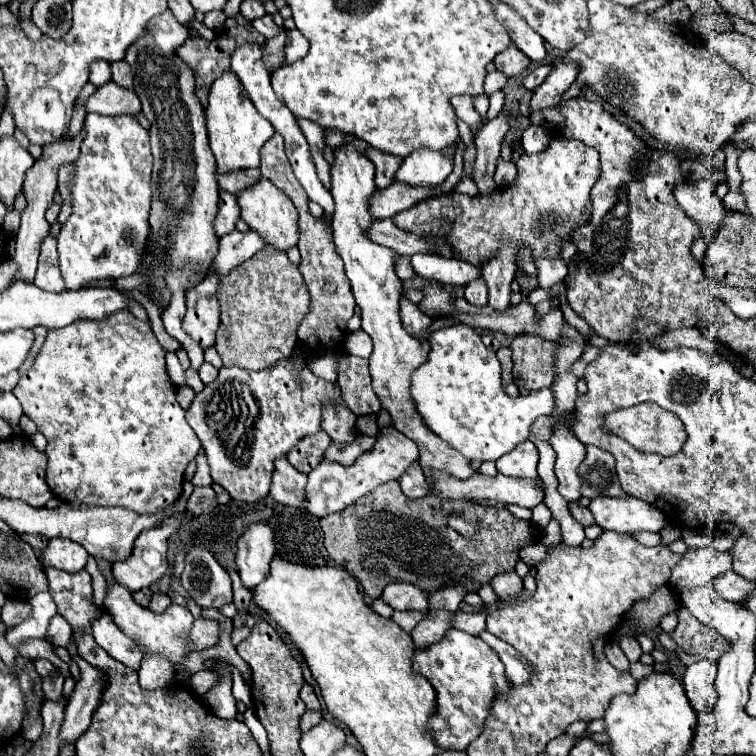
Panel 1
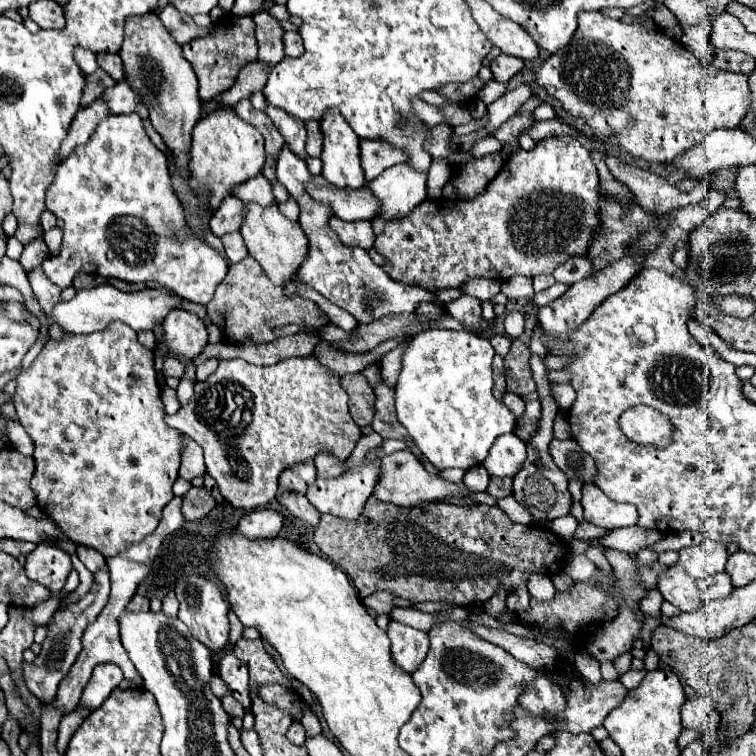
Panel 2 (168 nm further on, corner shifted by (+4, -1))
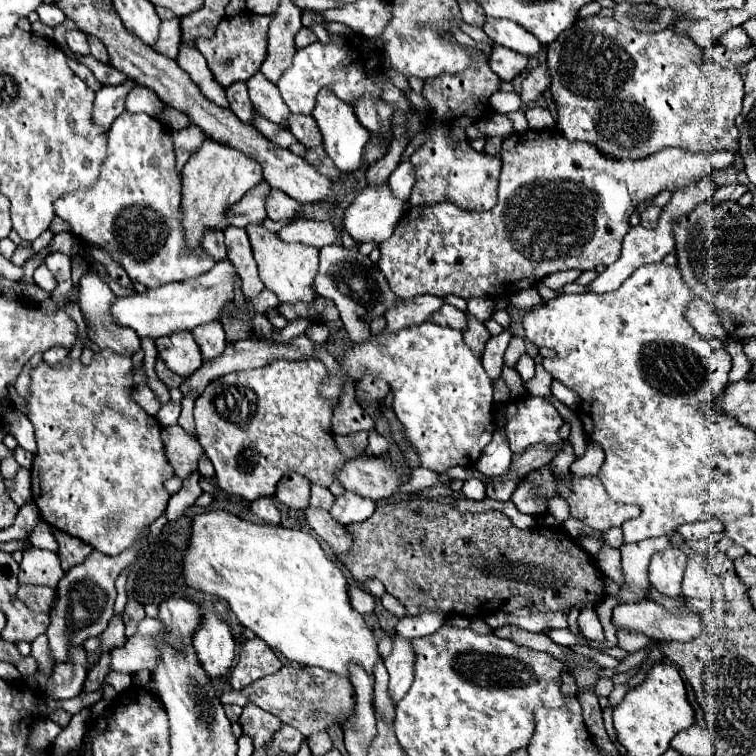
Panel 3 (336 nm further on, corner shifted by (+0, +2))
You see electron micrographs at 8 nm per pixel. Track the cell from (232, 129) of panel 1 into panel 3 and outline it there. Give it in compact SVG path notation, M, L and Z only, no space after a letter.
M205 138L203 144L199 146L197 152L189 158L189 162L183 168L183 228L185 228L185 238L189 246L199 246L201 234L205 228L215 228L215 230L225 230L227 222L223 218L225 210L239 202L245 192L261 184L263 180L263 166L243 154L241 150L227 146L223 142L217 142L213 138Z

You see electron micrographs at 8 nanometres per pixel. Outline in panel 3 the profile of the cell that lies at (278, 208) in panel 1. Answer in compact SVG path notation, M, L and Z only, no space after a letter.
M255 222L247 226L247 234L251 240L253 256L259 266L259 278L271 292L277 294L281 302L311 302L315 292L311 288L313 278L319 268L319 248L307 244L289 244L279 238L277 232L271 232L263 226L263 222Z

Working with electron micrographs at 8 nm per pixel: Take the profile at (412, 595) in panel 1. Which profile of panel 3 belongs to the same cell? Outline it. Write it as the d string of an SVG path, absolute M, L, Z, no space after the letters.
M359 586L349 588L349 598L351 598L351 606L359 610L359 614L371 614L375 610L375 598Z

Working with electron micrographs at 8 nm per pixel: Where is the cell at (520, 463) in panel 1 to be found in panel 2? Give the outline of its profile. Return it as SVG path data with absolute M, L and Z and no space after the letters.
M505 433L495 439L483 467L489 475L515 475L523 467L525 457L525 443L515 433Z

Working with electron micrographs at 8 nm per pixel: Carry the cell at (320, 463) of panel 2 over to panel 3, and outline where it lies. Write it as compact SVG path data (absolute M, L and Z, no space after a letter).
M313 484L311 486L311 502L309 502L309 506L329 510L331 502L335 502L335 496L329 492L329 488L325 488L321 484Z

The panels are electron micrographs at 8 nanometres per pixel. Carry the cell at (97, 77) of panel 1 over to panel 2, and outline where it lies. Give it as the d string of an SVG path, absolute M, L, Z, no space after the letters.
M75 49L75 63L83 69L85 75L93 73L99 65L97 65L97 59L91 51L85 51L85 49Z

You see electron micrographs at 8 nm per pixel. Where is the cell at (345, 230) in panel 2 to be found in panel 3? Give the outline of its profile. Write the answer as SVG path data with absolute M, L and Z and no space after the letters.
M295 218L295 222L285 226L279 236L285 242L303 242L317 248L327 244L341 244L341 232L337 232L331 222L317 222L305 218Z

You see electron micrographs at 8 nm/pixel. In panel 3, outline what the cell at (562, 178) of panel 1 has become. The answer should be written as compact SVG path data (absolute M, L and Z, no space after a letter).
M527 130L525 134L511 134L503 140L501 148L501 176L499 198L493 210L471 212L451 202L433 206L413 206L395 228L393 236L379 244L381 258L379 270L385 274L391 290L401 298L413 298L417 294L433 296L459 296L463 288L465 300L473 296L509 298L519 290L535 286L545 276L559 270L593 270L597 264L613 264L621 250L621 240L629 230L629 216L637 204L657 196L661 190L679 190L695 180L701 180L715 170L729 168L739 152L713 150L713 152L687 152L679 148L663 148L651 158L643 160L611 160L605 158L593 144L567 140L559 130Z

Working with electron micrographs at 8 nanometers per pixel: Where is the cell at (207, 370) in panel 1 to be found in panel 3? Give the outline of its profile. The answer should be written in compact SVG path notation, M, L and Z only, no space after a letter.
M219 320L197 326L193 330L193 336L195 336L195 340L197 340L197 344L199 344L201 352L203 352L203 360L215 360L227 348L225 330L223 330L223 324Z

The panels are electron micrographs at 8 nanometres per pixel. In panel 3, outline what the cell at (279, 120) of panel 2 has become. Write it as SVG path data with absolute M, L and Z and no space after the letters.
M257 72L253 78L249 78L247 86L249 86L249 98L251 98L255 110L263 118L267 118L275 124L287 126L287 120L289 120L291 112L283 104L277 86L273 82L269 82L267 78L263 78L261 72Z

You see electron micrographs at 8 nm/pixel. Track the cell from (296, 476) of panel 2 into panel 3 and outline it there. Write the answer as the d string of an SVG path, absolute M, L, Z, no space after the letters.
M287 474L287 478L279 480L275 498L289 508L303 510L309 506L309 498L311 498L309 486L311 482L303 474Z

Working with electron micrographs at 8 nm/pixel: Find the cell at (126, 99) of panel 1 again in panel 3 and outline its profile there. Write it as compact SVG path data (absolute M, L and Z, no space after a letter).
M135 86L129 96L127 96L127 102L125 102L125 108L129 112L143 112L143 114L149 114L149 116L159 116L159 110L163 108L159 96L149 90L147 86Z

